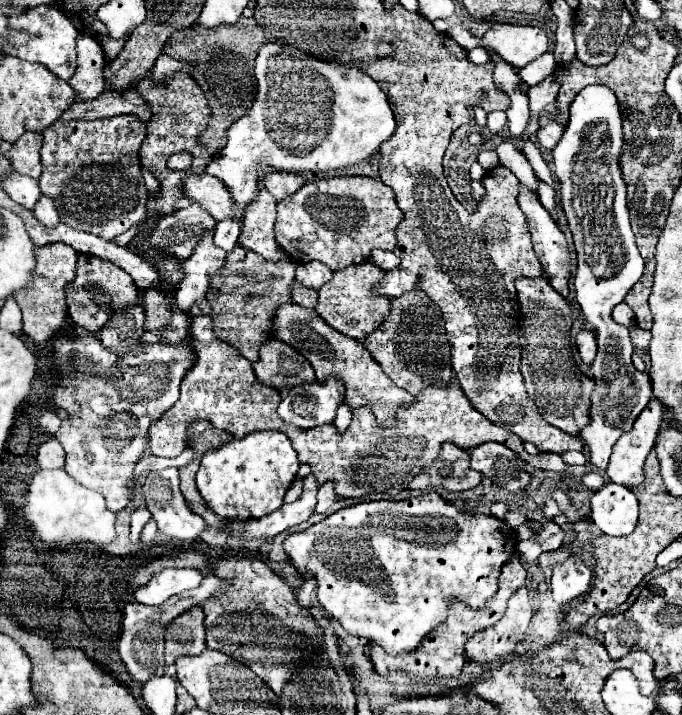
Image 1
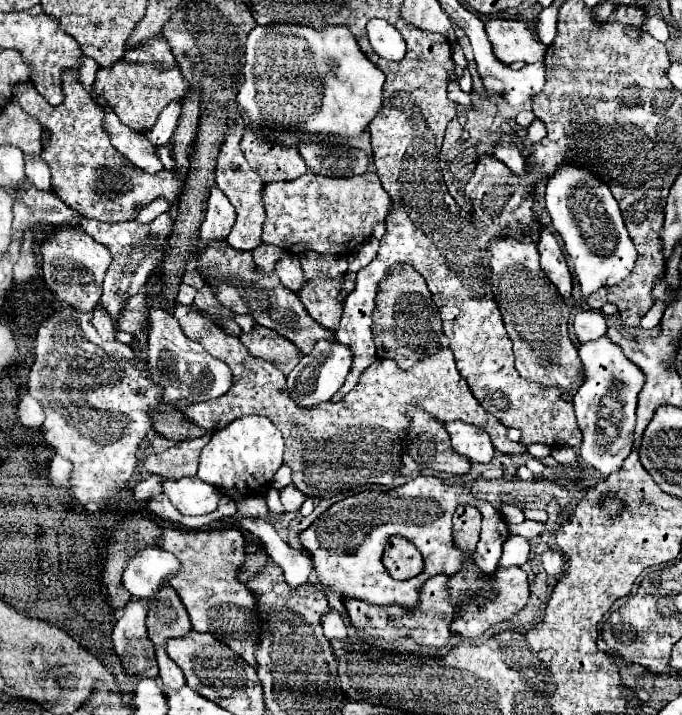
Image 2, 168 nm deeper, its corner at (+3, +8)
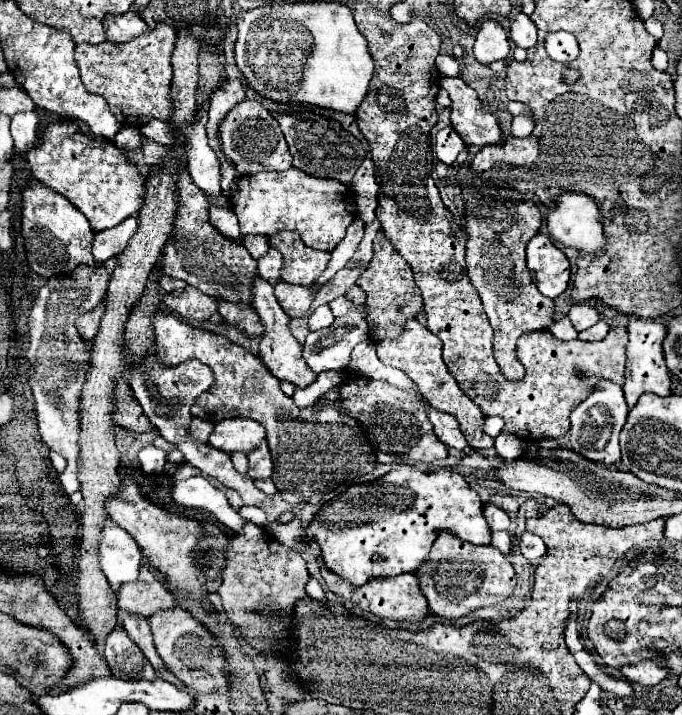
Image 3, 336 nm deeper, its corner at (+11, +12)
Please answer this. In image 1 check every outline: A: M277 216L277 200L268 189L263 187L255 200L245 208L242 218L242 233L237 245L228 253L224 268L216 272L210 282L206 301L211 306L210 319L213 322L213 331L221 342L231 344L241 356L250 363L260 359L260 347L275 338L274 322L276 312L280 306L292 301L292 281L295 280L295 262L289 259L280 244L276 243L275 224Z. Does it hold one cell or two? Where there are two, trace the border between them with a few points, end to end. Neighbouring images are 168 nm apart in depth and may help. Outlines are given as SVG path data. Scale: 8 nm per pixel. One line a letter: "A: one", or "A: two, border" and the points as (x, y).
A: two, border (237, 245), (248, 247), (268, 260), (288, 259)

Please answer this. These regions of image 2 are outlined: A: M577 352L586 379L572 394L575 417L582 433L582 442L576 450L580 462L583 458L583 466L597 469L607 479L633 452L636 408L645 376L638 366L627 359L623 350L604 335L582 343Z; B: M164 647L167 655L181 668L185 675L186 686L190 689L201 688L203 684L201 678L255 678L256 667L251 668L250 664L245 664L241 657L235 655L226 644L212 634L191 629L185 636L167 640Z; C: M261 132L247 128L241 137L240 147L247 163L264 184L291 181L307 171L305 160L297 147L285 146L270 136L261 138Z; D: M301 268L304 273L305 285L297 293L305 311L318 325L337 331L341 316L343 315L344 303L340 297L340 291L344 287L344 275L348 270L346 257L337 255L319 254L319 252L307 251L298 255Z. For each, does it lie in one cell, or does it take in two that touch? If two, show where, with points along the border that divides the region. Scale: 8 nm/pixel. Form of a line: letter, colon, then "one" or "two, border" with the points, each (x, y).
A: one
B: one
C: one
D: two, border (342, 278), (332, 279), (321, 276), (305, 281)

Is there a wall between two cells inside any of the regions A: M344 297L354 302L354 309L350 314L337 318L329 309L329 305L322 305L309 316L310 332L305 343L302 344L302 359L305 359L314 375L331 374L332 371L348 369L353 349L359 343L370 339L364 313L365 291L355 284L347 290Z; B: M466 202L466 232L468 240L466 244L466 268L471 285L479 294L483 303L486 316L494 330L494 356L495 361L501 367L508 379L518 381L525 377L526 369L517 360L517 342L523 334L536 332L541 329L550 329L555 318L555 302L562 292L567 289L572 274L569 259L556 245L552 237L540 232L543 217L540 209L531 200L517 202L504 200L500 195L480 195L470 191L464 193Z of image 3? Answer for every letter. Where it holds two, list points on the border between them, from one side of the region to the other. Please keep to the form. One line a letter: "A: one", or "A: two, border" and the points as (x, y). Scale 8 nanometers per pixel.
A: two, border (335, 316), (330, 325), (310, 331)
B: two, border (538, 233), (525, 246), (526, 267), (536, 287), (553, 299)

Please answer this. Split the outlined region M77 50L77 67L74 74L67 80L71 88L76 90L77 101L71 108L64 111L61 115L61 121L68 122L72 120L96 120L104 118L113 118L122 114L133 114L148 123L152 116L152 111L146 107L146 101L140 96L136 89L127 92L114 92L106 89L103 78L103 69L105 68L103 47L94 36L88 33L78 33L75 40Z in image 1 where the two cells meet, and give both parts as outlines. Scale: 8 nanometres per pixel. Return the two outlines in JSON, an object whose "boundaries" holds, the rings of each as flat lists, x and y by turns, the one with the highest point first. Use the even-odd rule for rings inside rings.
{"boundaries":[[[78,33,75,44,77,67,67,82,76,90,77,101,92,100,106,91,103,78,105,53,99,41,88,33]],[[110,89,102,92,99,97,87,101,76,101,71,108,64,111,61,121,96,120,113,118,122,114,133,114,148,123,152,111,146,107,146,101,136,89,127,92,114,92]]]}

